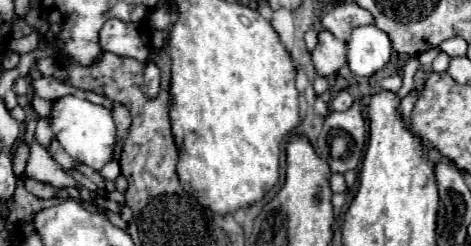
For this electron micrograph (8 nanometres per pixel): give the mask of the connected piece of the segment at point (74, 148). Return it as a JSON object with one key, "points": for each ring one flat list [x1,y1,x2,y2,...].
{"points":[[64,95,54,101,50,125,52,125,54,137,60,141,60,145,66,149,66,153,72,159,82,161,96,171,100,171,108,161,114,159,112,147,116,145,116,125,110,109,86,99,80,99,76,95]]}

